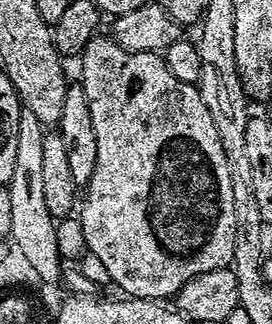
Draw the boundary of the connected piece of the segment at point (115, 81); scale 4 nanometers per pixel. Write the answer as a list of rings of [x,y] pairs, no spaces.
[[[95,34],[79,55],[79,85],[87,93],[87,105],[91,105],[91,122],[95,125],[95,142],[99,148],[99,157],[95,157],[95,173],[91,173],[91,181],[83,188],[83,198],[79,203],[79,218],[83,236],[86,237],[85,246],[89,253],[103,261],[104,268],[112,279],[112,286],[122,287],[126,296],[169,301],[177,296],[183,285],[187,285],[187,281],[199,277],[199,273],[211,273],[211,269],[228,267],[233,262],[237,244],[237,218],[235,196],[231,194],[231,173],[227,173],[227,157],[223,153],[223,145],[219,145],[215,121],[211,121],[211,113],[207,113],[207,105],[203,105],[203,97],[196,86],[179,81],[179,77],[175,77],[175,73],[167,69],[164,54],[155,51],[125,51],[116,39],[105,35]]]

